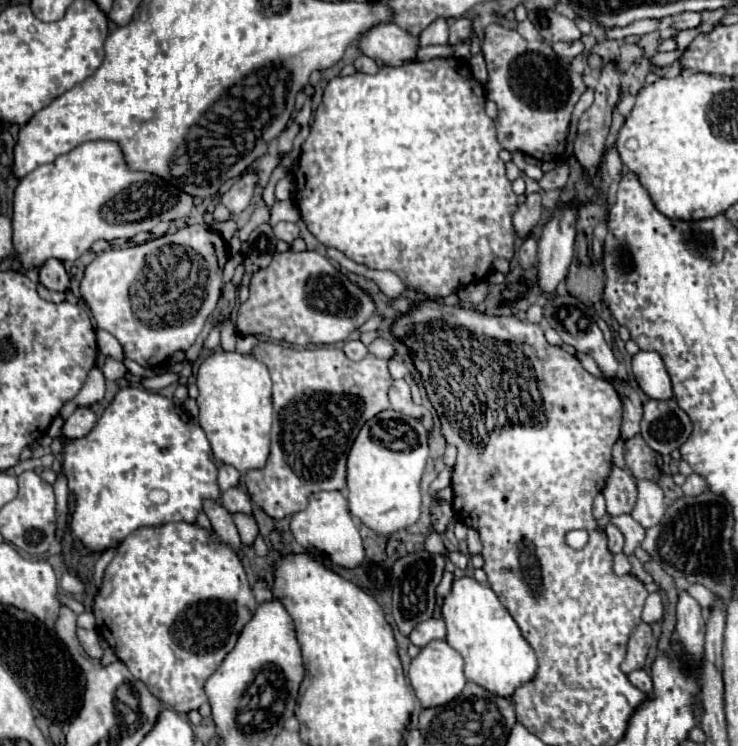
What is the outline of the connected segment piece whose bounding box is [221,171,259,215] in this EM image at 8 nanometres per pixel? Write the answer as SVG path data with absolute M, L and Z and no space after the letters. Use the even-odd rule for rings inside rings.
M245 171L241 175L241 179L221 197L221 203L233 213L233 215L239 215L241 211L245 211L253 199L253 193L255 193L255 187L257 187L257 181L259 181L259 175L253 173L253 171Z

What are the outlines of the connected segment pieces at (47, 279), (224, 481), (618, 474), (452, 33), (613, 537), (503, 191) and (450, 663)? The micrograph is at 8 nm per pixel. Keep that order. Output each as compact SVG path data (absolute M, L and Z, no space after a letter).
M49 259L39 269L39 283L45 285L49 291L65 293L69 289L69 273L65 271L65 267L59 259Z
M221 465L219 467L219 489L225 491L225 489L231 489L235 485L239 485L239 471L231 465Z
M613 467L605 487L603 495L607 501L607 511L615 517L621 513L629 513L635 505L635 481L631 471Z
M457 19L453 25L449 25L449 45L457 43L469 43L471 33L471 21L469 19Z
M605 529L609 537L609 547L613 553L619 553L623 549L623 535L619 529Z
M453 57L447 59L431 59L431 61L411 61L401 67L381 67L377 75L355 73L351 77L335 77L329 81L323 101L315 111L311 133L303 143L301 153L301 171L305 175L305 187L297 193L297 205L301 211L301 219L307 229L317 237L319 243L325 247L339 249L355 263L367 265L379 271L393 271L397 273L409 289L429 299L445 299L453 295L457 289L483 281L491 269L495 259L511 261L515 253L515 227L513 227L513 213L517 211L517 199L511 189L511 181L505 175L505 163L499 157L501 145L497 141L495 123L485 113L485 91L483 85L477 83L469 65L459 63Z
M435 639L427 647L423 647L419 655L411 661L409 681L423 707L437 707L437 705L449 703L455 695L459 695L459 691L467 683L463 675L463 659L453 647L447 645L445 639Z

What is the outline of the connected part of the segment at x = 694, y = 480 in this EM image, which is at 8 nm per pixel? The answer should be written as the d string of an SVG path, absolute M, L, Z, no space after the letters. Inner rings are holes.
M691 473L683 485L685 495L699 495L699 491L705 491L705 489L707 489L707 481L703 479L703 475L697 475L697 473Z

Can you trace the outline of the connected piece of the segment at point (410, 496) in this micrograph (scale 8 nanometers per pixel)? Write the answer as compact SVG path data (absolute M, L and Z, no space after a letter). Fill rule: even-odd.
M393 409L381 411L369 419L361 427L347 461L347 497L351 515L383 537L415 525L421 515L421 477L427 459L427 429L419 419Z

